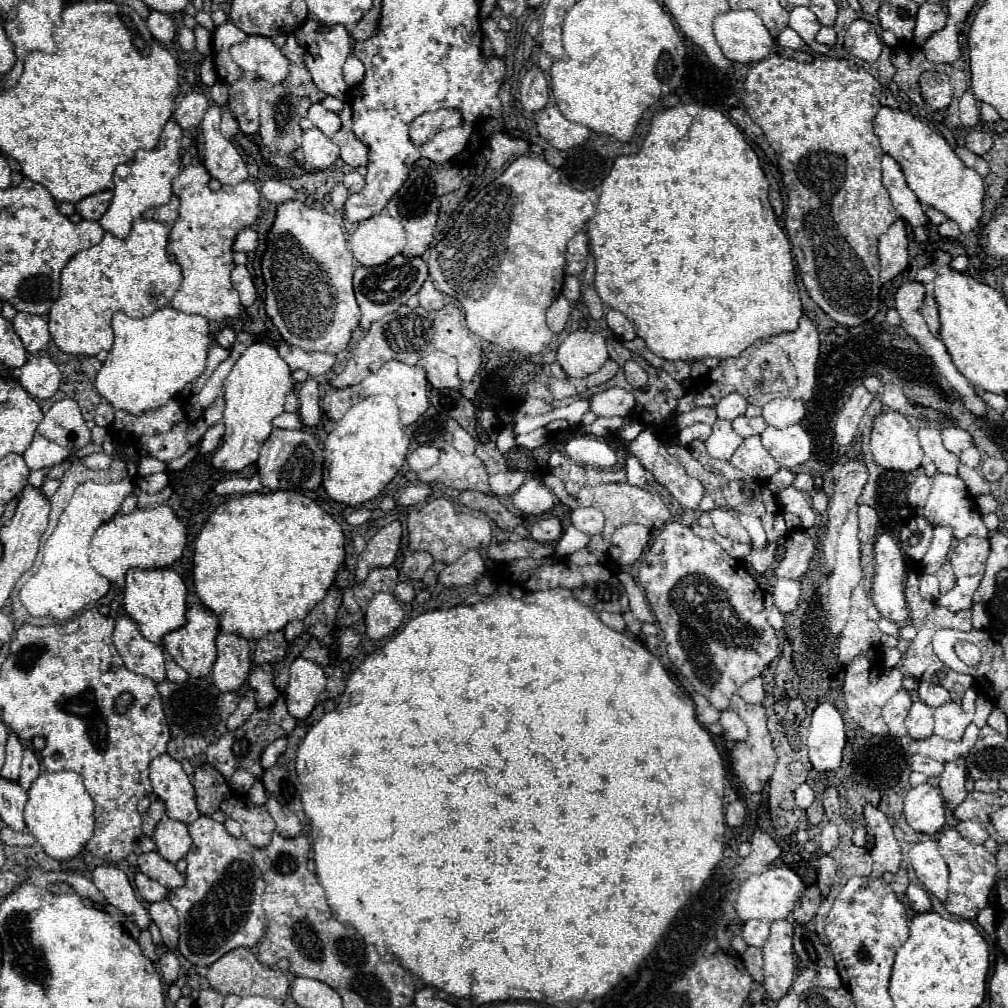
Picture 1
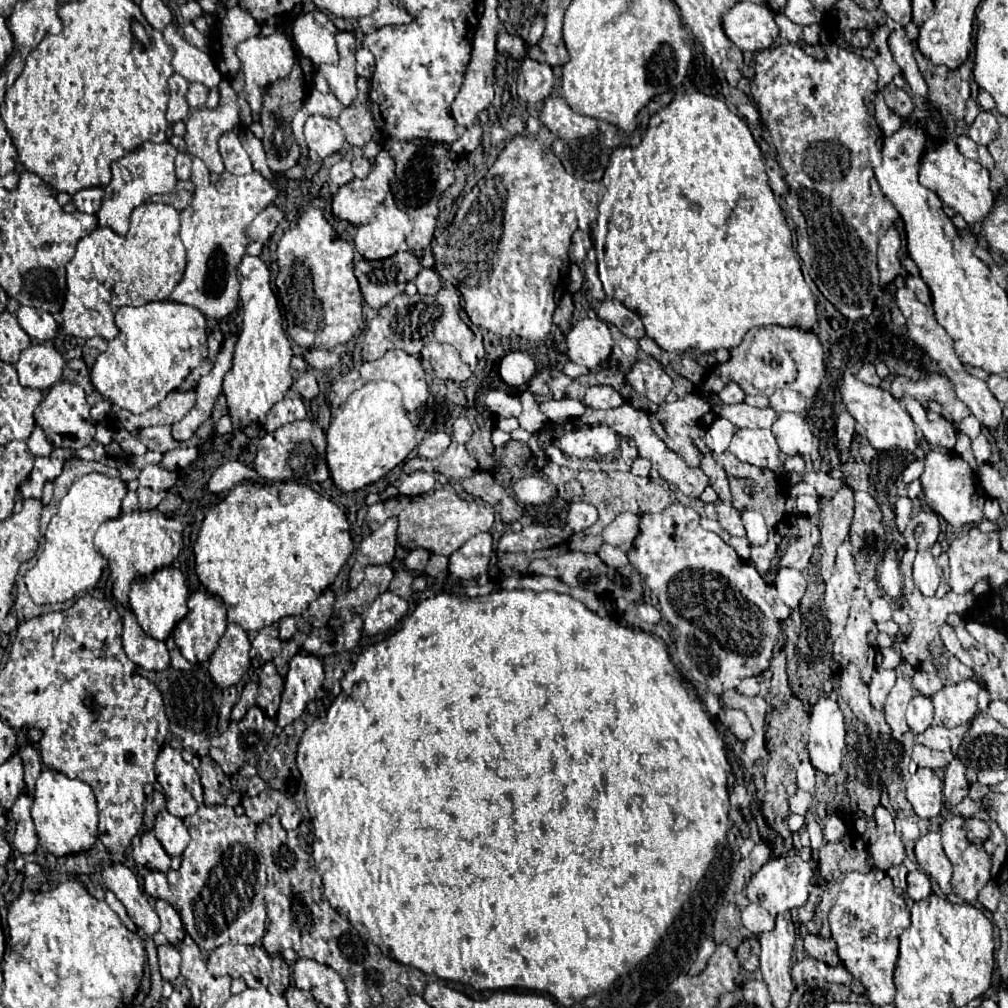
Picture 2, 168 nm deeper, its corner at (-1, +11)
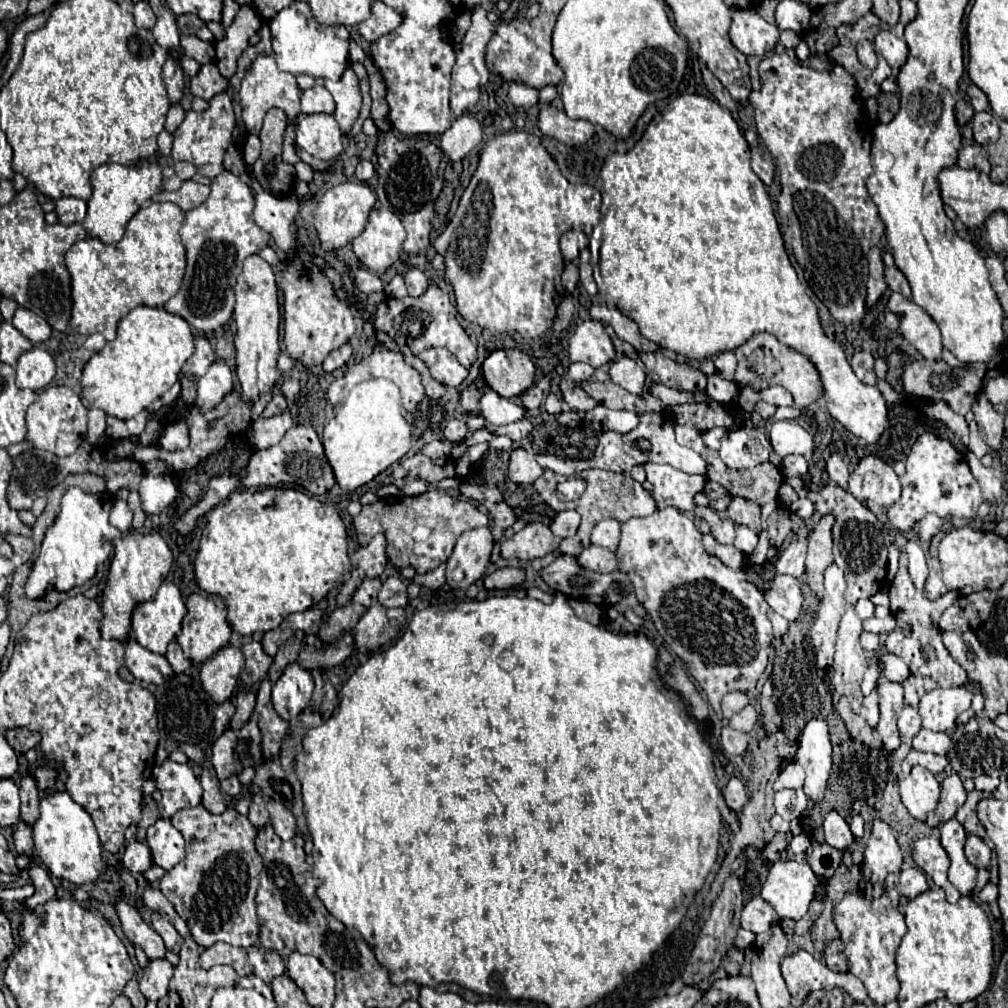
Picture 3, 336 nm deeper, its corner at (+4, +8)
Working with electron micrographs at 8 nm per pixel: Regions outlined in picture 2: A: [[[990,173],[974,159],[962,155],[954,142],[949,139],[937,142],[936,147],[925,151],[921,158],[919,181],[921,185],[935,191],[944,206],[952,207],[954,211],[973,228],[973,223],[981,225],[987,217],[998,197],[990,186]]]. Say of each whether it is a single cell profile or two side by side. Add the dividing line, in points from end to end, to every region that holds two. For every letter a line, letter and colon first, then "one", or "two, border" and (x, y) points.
A: one

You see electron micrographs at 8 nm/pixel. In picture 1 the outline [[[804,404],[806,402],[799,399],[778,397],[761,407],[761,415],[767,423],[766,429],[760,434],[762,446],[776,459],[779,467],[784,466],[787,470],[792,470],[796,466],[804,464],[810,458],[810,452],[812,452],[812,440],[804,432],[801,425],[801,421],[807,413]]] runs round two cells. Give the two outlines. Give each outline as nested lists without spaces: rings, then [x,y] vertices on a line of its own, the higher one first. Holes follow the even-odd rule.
[[[778,397],[761,407],[761,415],[767,425],[773,428],[786,429],[787,426],[799,424],[804,419],[807,413],[804,404],[806,402],[799,399]]]
[[[801,423],[787,426],[786,429],[767,425],[760,439],[762,446],[776,459],[779,467],[784,466],[787,470],[804,464],[812,452],[812,440],[804,432]]]

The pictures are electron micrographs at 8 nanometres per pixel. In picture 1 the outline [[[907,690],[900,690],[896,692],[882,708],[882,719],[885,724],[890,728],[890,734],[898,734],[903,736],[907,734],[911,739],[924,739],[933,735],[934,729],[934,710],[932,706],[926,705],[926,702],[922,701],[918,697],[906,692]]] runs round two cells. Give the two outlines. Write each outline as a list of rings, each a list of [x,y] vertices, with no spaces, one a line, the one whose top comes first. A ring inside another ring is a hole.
[[[906,691],[896,692],[882,708],[882,719],[890,728],[890,734],[898,734],[903,737],[904,734],[907,734],[905,720],[914,701],[914,696]]]
[[[918,697],[914,698],[905,720],[907,735],[911,739],[924,739],[933,735],[934,710]]]

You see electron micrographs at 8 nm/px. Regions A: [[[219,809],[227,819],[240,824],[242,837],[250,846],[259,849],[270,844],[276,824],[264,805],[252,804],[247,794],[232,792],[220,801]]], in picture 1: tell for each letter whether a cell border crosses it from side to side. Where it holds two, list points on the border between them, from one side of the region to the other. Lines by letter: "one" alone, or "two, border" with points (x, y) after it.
A: one

